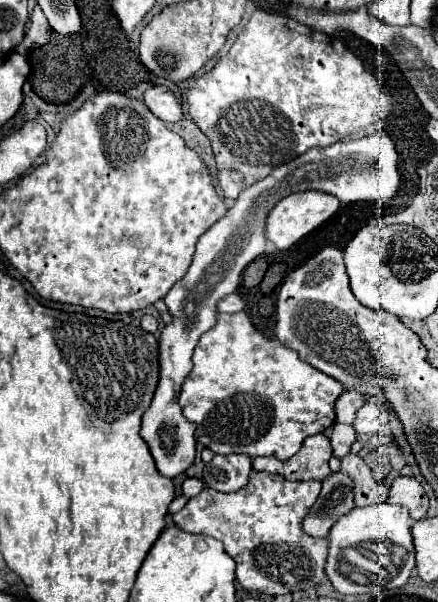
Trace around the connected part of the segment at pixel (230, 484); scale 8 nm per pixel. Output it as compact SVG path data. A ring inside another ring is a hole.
M215 455L203 469L203 483L211 489L233 493L247 485L251 473L251 457L247 455Z

